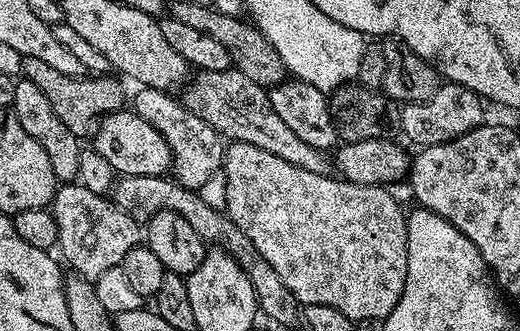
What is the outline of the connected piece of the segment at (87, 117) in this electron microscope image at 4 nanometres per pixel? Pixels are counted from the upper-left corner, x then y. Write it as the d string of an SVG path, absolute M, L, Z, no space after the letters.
M24 57L22 58L21 76L27 81L36 83L36 87L40 87L40 92L48 98L52 111L56 111L56 115L64 123L64 127L68 127L68 131L75 133L79 139L89 138L97 129L102 118L110 113L117 113L124 105L121 85L123 82L114 75L73 77L63 75L61 71L48 67L48 63L44 63L41 59Z

